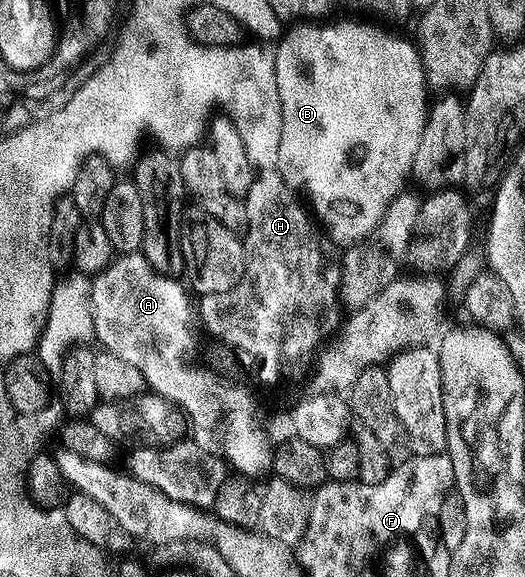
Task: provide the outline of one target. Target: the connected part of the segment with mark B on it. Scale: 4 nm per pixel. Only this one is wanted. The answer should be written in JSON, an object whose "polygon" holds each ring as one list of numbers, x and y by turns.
{"polygon":[[353,21,357,22,337,22,334,26,321,26,325,24,294,25,290,29,294,30,278,44,277,50,275,49,273,54,275,80,279,88,279,104,283,112,283,132,279,136,279,156,275,169,283,176,283,180,289,187,302,195,305,193,309,197,310,203,308,202,308,205,311,207,316,221,323,227,328,241,330,243,342,242,342,247,345,248,362,242,381,223,381,218,387,212,389,205,396,200,398,194,406,189,405,178,407,182,415,160,415,148,419,148,419,136,423,132,427,113,427,101,425,102,427,83,416,45,410,39,408,42,405,38,396,38,395,35,388,34,385,30,379,30,375,27,378,25,364,26,361,23,364,21]]}

